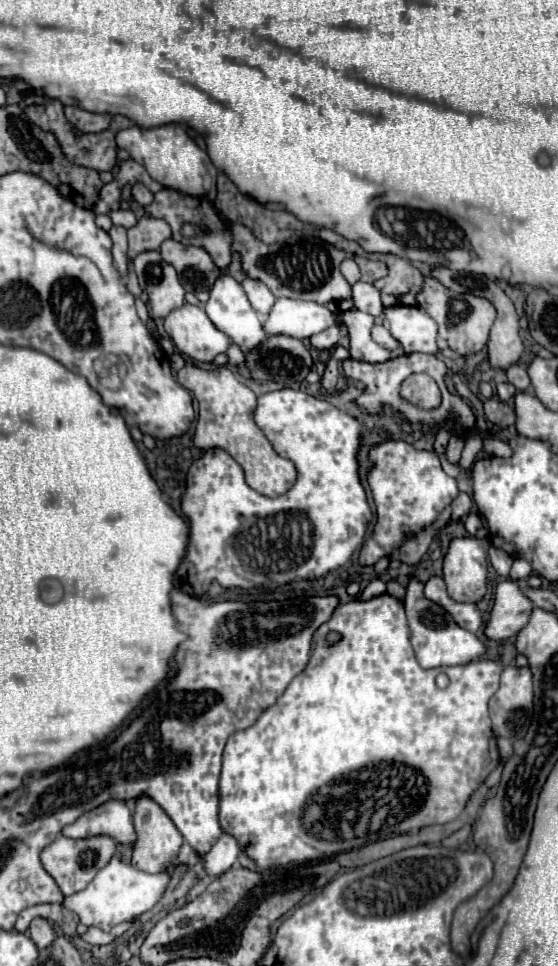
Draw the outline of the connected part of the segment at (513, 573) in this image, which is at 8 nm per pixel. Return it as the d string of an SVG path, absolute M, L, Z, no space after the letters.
M516 558L514 564L512 564L512 570L510 570L510 578L512 580L524 580L532 574L532 566L526 562L526 560L520 560Z

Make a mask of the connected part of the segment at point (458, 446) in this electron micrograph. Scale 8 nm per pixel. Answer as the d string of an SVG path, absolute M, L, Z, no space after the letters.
M452 436L452 442L448 442L448 446L444 450L444 456L446 456L448 462L458 464L460 462L460 456L462 456L462 450L464 450L464 438Z

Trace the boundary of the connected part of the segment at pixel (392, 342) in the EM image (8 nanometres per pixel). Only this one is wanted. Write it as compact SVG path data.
M376 324L376 326L372 328L372 338L374 338L380 346L384 346L384 348L388 348L388 350L394 350L394 348L400 346L400 342L398 342L398 340L388 332L388 328L382 326L382 324Z

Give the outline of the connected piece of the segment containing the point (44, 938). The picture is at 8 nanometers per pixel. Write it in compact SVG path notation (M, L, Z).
M36 918L36 920L32 920L32 924L30 924L30 938L32 938L34 944L42 950L42 948L52 946L52 944L56 942L58 934L56 934L56 930L52 928L52 924L48 924L48 920Z

